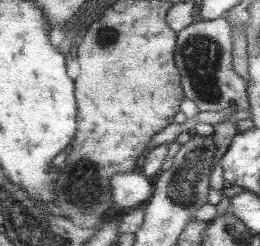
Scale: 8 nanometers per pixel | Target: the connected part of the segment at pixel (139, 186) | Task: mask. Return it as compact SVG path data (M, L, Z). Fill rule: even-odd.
M119 172L109 177L111 200L121 208L137 209L149 202L153 186L142 173Z

